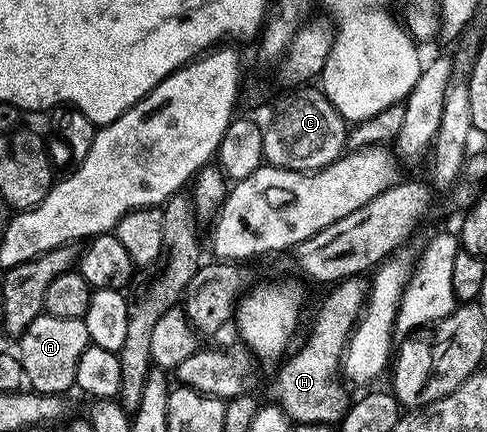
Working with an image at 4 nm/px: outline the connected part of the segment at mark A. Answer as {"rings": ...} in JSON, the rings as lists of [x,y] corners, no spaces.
{"rings":[[[47,314],[34,318],[34,322],[30,322],[30,326],[26,326],[26,330],[18,338],[18,355],[27,387],[47,396],[67,393],[67,388],[75,389],[78,358],[82,358],[82,350],[86,350],[89,343],[88,331],[83,320],[54,318]]]}

